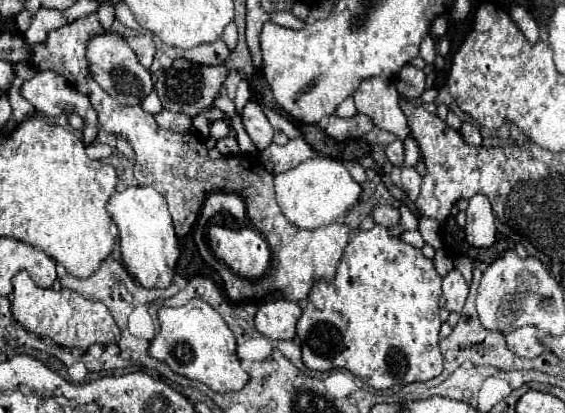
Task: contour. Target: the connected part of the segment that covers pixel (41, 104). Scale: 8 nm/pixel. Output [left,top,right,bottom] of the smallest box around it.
[22,71,100,143]

